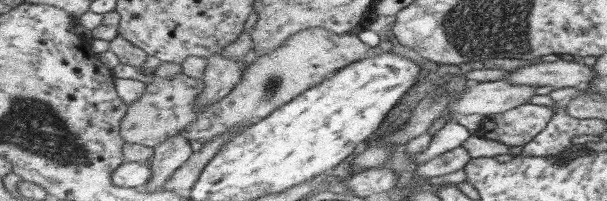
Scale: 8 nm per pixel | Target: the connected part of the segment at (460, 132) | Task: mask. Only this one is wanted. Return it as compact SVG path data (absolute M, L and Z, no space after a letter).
M452 120L435 134L431 148L425 154L419 154L417 159L421 165L425 165L431 160L443 156L449 150L462 147L472 135L467 126L457 123L457 120Z

